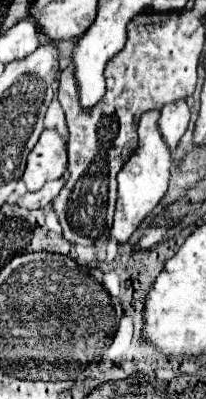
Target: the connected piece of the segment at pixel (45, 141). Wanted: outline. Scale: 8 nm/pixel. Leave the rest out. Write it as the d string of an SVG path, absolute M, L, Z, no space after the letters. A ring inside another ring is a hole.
M45 129L31 149L25 173L21 181L25 183L27 191L39 191L47 181L59 179L67 167L67 145L63 137L53 131Z

